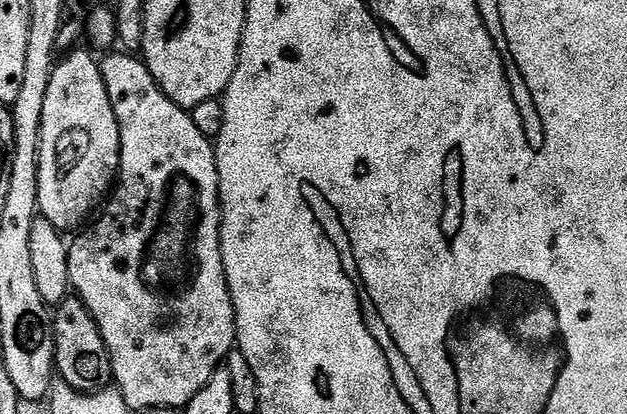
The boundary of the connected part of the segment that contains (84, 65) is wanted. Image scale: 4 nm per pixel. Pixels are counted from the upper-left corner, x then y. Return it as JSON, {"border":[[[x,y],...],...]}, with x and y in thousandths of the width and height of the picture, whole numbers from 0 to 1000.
{"border":[[[115,118],[89,155],[78,191],[78,222],[72,229],[72,268],[65,278],[62,512],[96,558],[124,556],[134,541],[131,534],[153,512],[152,493],[179,464],[190,425],[190,309],[180,278],[180,249],[174,249],[174,220],[167,220],[164,169],[155,138],[152,147],[153,130],[137,128],[134,118]]]}

